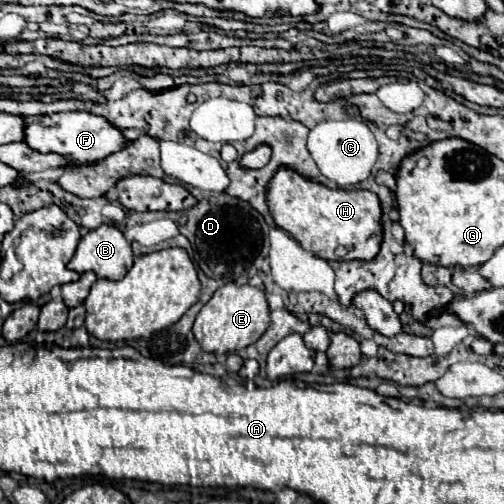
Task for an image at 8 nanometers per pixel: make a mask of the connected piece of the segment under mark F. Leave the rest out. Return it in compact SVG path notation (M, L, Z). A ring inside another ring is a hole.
M56 112L48 116L26 118L24 142L36 152L42 154L54 152L80 164L80 162L96 162L100 158L106 158L108 154L112 154L112 150L120 150L120 146L124 146L126 140L122 132L110 126L106 118L94 116L90 112Z

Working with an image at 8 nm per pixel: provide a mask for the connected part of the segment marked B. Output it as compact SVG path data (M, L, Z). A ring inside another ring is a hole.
M100 226L90 230L78 244L74 258L68 262L70 270L78 274L96 272L98 278L122 280L132 268L134 254L130 242L116 226Z

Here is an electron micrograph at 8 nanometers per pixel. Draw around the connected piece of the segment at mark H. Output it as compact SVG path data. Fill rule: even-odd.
M280 166L268 182L266 202L268 202L268 210L270 210L276 226L282 228L284 232L288 232L304 250L312 252L318 258L324 258L324 260L372 260L380 250L380 242L382 242L380 200L370 190L342 190L342 188L332 190L324 184L304 178L300 172L292 170L288 166ZM336 248L346 250L344 258L336 254Z

